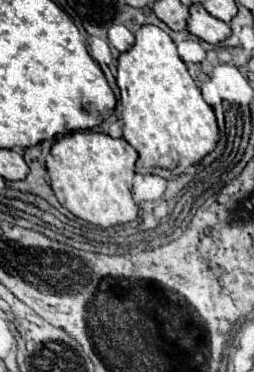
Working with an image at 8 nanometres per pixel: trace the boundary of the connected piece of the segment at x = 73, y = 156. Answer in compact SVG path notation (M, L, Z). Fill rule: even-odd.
M76 131L54 142L46 156L52 190L58 202L74 216L108 228L136 220L138 204L132 200L130 188L138 152L124 140L100 132Z

